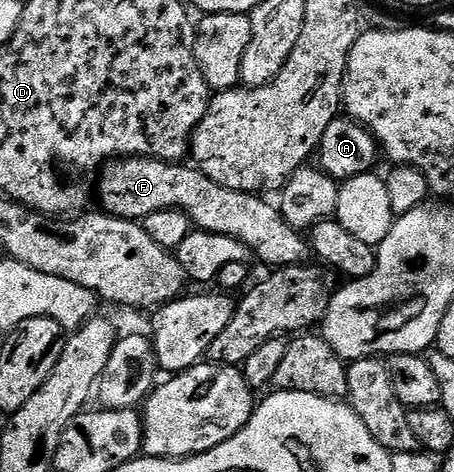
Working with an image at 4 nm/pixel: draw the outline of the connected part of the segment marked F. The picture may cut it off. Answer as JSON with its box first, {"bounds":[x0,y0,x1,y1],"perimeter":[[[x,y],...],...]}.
{"bounds":[97,156,307,268],"perimeter":[[[137,156],[105,163],[97,175],[101,209],[113,218],[127,218],[129,222],[152,216],[152,212],[179,210],[190,217],[197,229],[240,240],[240,244],[244,244],[253,257],[255,254],[264,265],[270,266],[266,268],[296,266],[307,261],[307,239],[290,227],[275,203],[273,206],[270,200],[257,194],[224,188],[213,182],[200,168],[186,165]]]}

